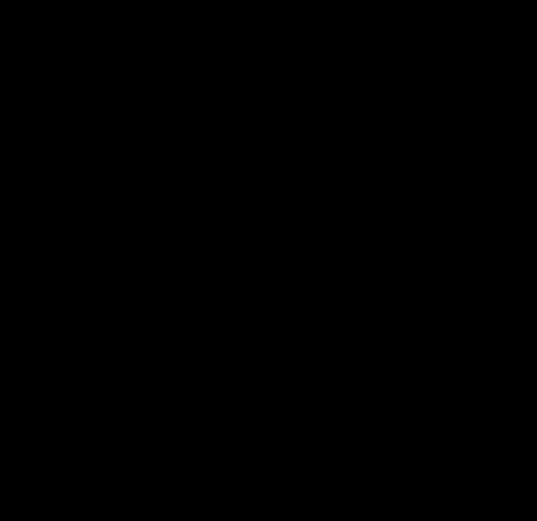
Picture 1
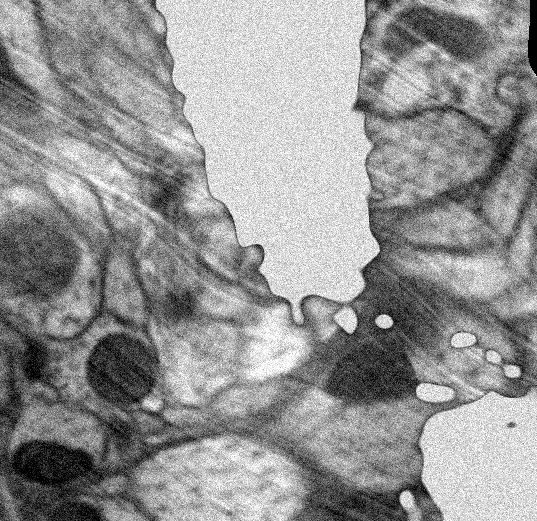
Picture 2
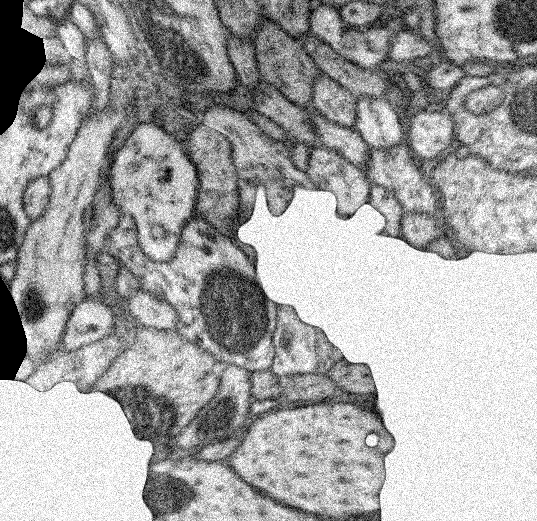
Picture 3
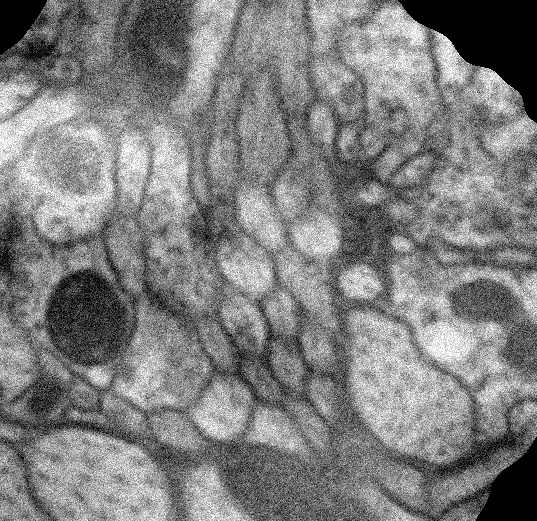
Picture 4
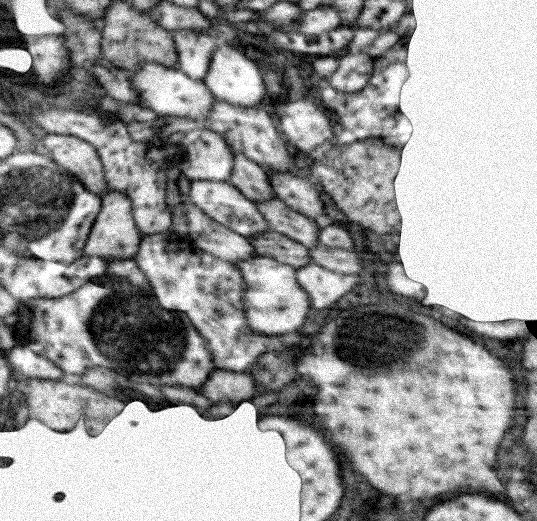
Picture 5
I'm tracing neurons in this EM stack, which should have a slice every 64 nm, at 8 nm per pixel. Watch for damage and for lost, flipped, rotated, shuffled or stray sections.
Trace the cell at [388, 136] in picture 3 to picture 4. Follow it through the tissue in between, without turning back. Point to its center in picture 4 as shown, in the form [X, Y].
[315, 237]

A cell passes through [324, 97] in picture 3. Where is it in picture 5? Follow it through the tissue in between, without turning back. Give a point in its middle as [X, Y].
[195, 52]

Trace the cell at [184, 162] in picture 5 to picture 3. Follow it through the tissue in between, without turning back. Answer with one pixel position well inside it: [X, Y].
[347, 191]

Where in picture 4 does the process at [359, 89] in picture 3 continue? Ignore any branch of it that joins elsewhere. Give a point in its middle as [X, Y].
[319, 175]

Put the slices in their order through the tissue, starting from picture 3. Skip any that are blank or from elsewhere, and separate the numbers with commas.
3, 4, 2, 5

